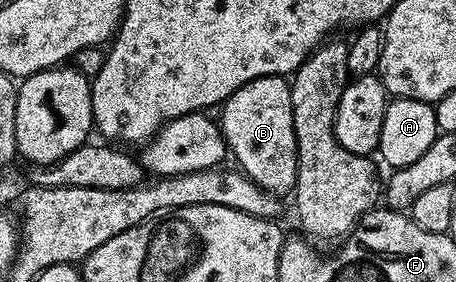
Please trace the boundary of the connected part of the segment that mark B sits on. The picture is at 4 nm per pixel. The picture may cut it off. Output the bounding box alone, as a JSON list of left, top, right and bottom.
[220,75,298,197]

